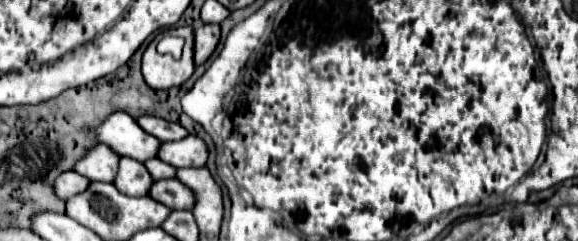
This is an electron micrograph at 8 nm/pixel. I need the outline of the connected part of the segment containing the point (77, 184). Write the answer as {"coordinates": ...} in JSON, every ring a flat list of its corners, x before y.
{"coordinates":[[63,172,55,182,53,182,53,190,55,190,55,196,61,198,61,200,67,200,69,196,73,194,79,194,83,192,83,188,89,186,89,180,77,172]]}

